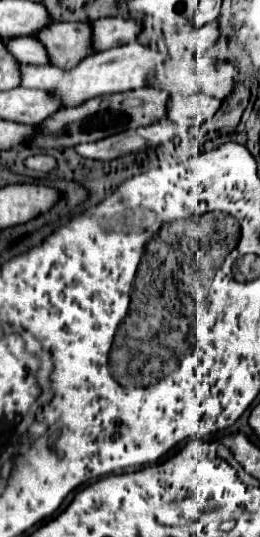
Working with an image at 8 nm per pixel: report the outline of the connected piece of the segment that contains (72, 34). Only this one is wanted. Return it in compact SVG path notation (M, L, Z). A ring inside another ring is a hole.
M53 22L37 36L45 44L53 64L63 64L61 68L65 70L95 54L91 44L91 22Z

